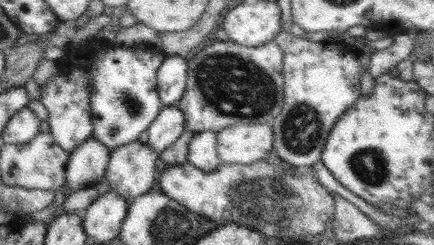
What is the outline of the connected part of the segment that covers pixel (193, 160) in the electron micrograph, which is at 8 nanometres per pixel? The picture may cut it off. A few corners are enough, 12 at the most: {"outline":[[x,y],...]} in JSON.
{"outline":[[195,132],[187,161],[203,172],[222,163],[216,132]]}

